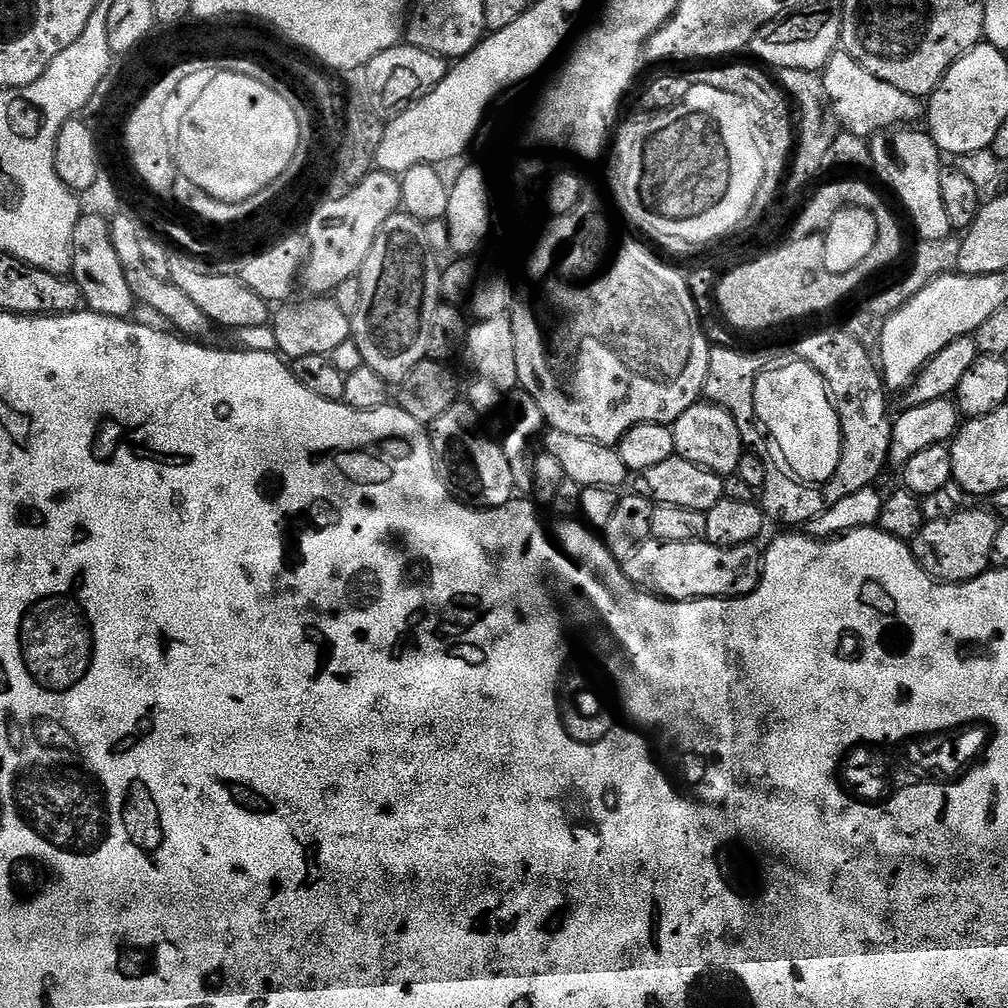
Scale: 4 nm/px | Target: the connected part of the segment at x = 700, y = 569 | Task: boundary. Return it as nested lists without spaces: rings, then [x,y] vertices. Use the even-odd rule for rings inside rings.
[[[707,539],[698,542],[662,542],[647,540],[630,554],[630,558],[622,561],[626,578],[641,588],[665,600],[714,600],[717,598],[739,598],[748,596],[760,584],[762,571],[762,548],[759,543],[743,544],[733,548],[719,548],[708,543]]]

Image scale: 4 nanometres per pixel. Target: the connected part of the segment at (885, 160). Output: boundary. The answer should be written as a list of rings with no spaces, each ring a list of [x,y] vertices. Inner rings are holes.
[[[900,126],[871,137],[871,167],[896,191],[920,240],[946,240],[954,229],[950,214],[946,214],[946,202],[942,202],[942,153],[927,131],[916,130],[912,126]]]

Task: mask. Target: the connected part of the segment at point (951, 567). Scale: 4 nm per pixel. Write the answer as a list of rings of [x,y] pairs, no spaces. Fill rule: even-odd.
[[[964,506],[949,516],[929,519],[910,542],[916,561],[941,584],[964,584],[993,567],[992,551],[1002,523],[995,511]]]

